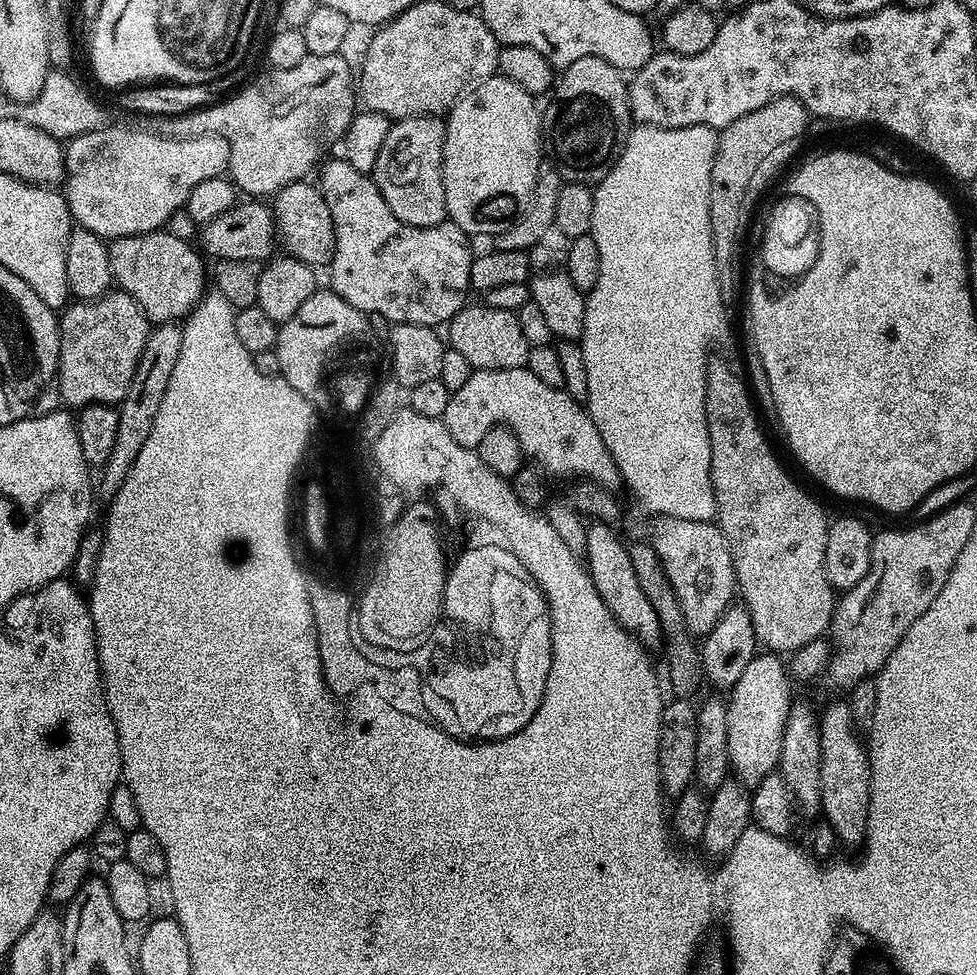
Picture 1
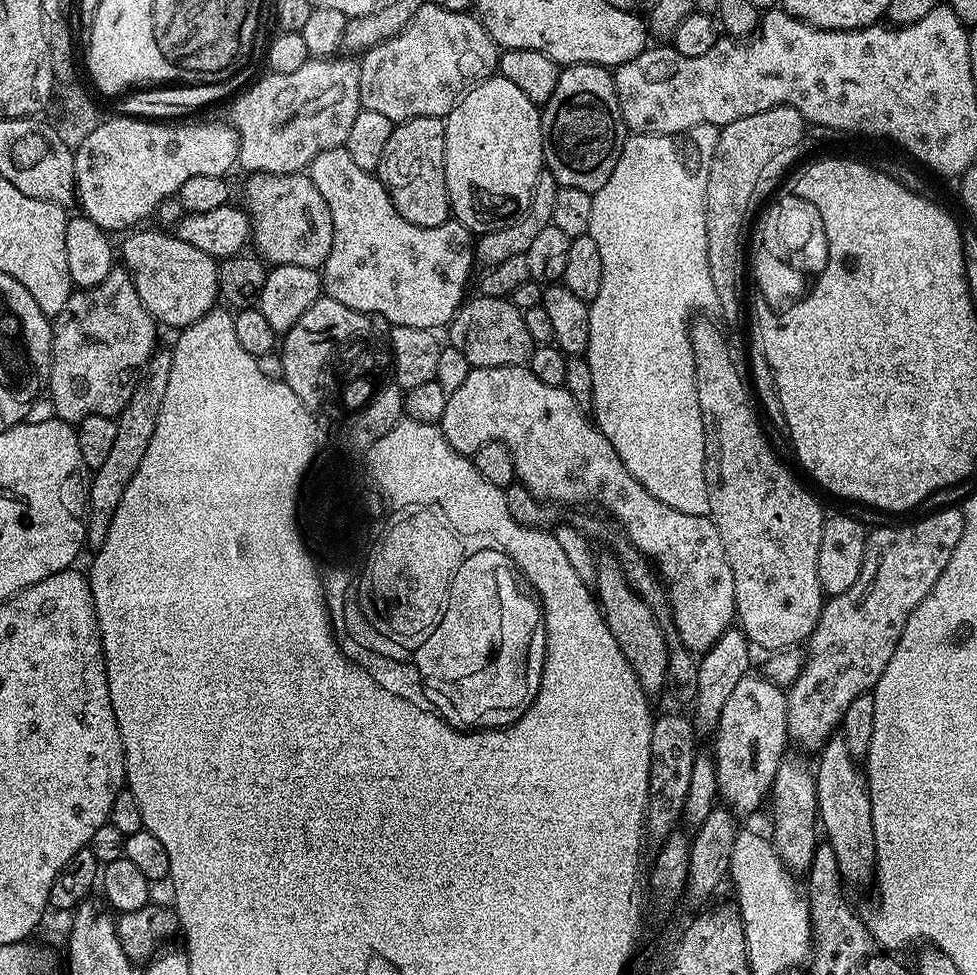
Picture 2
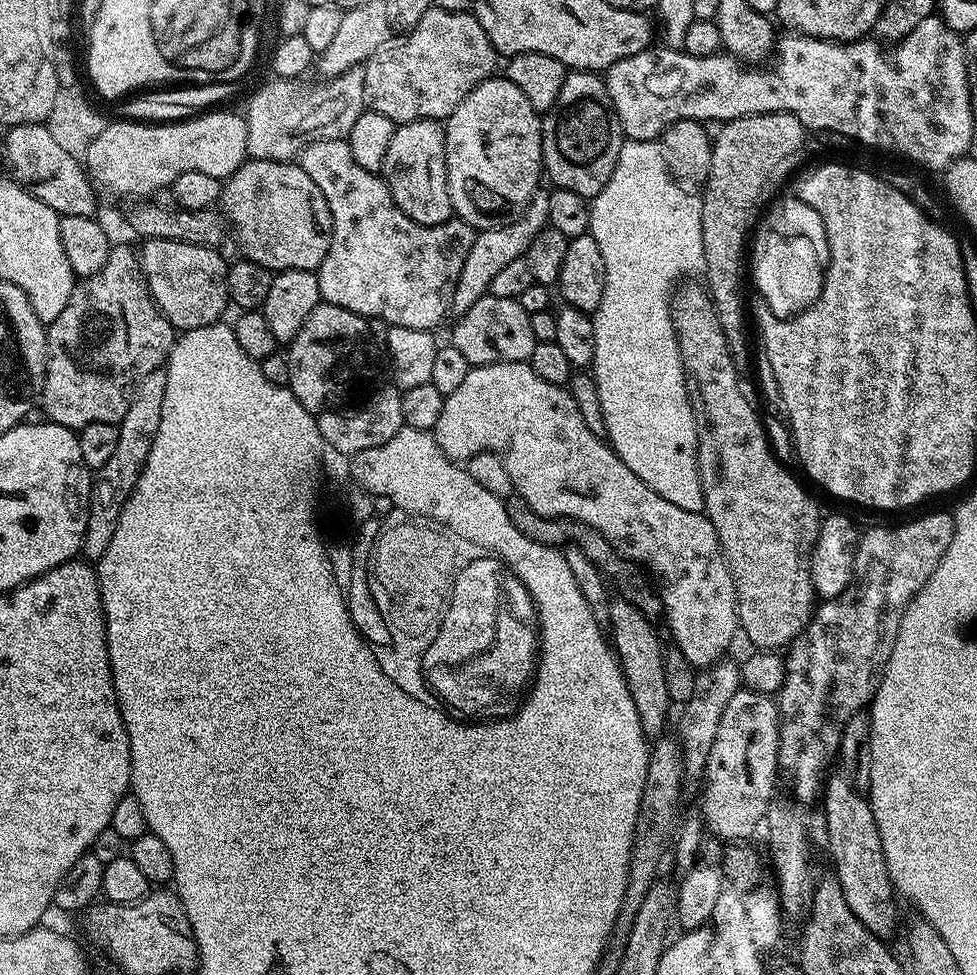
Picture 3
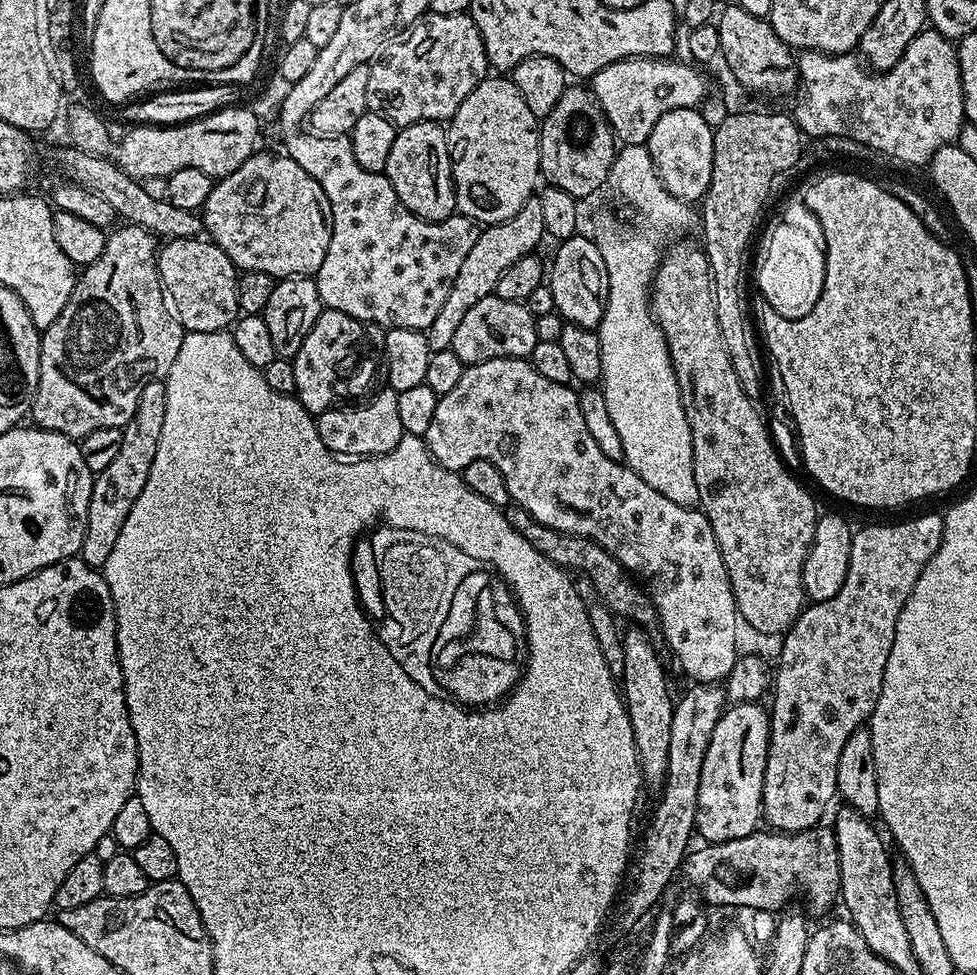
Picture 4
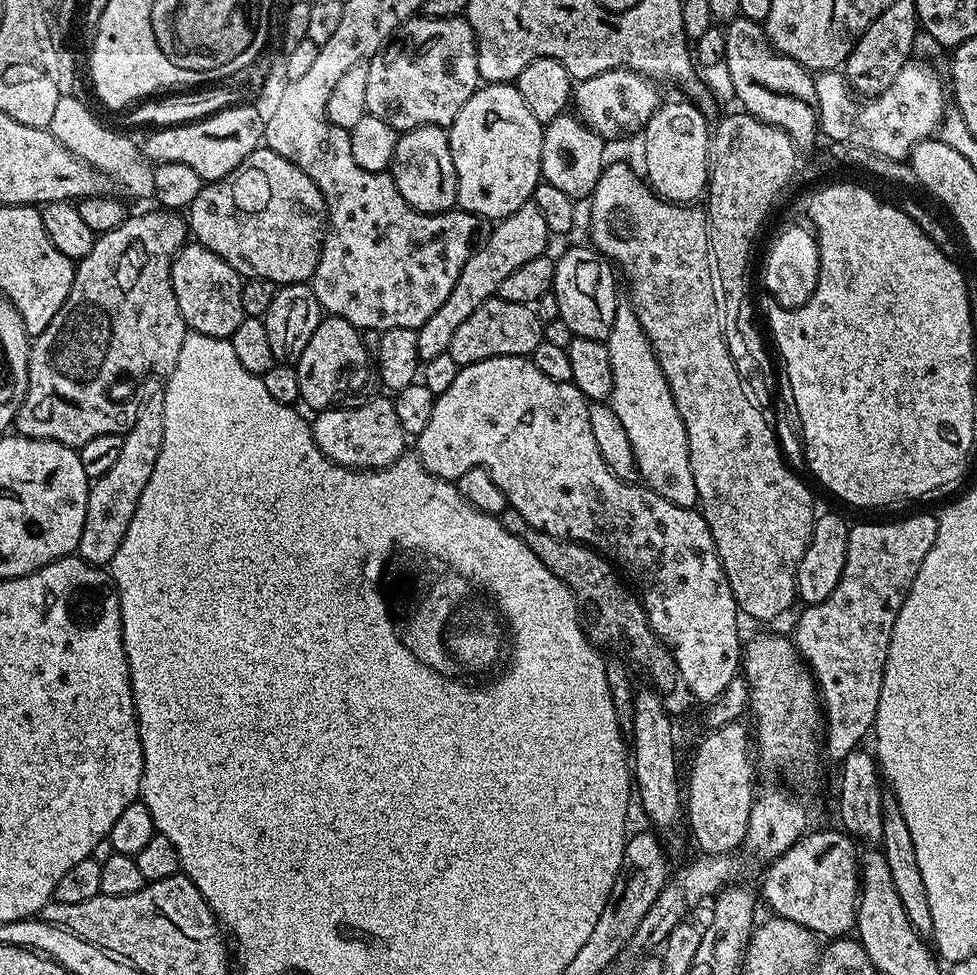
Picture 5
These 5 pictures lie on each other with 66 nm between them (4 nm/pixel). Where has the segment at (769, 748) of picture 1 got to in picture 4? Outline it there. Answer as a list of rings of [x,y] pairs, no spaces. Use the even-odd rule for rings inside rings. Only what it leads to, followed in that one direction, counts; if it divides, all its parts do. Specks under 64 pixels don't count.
[[[749,702],[725,707],[724,713],[718,718],[718,726],[714,726],[714,734],[710,734],[710,746],[706,746],[706,758],[702,758],[695,826],[695,831],[702,838],[701,841],[709,844],[730,842],[734,838],[746,838],[761,827],[764,810],[762,782],[766,774],[768,742],[771,735],[770,716],[763,703]]]

